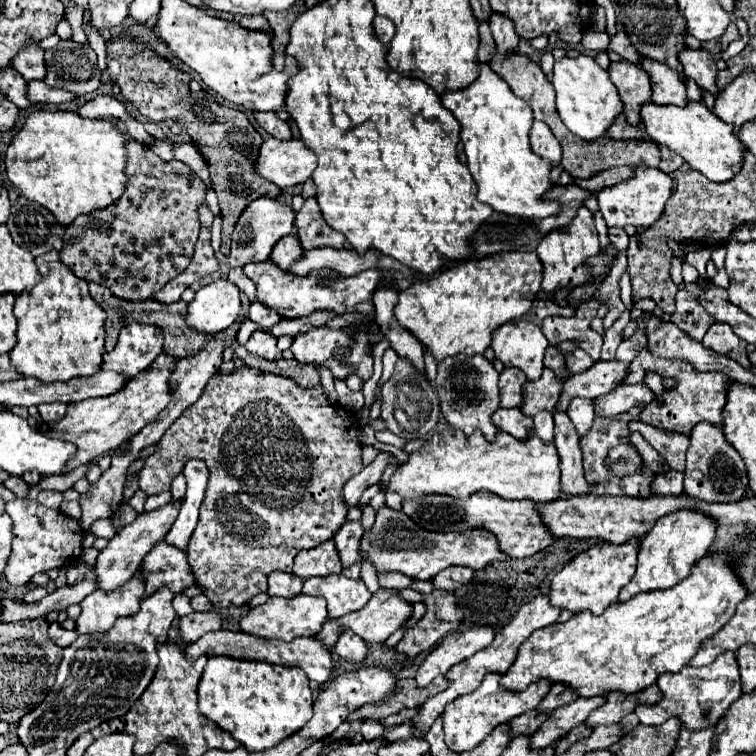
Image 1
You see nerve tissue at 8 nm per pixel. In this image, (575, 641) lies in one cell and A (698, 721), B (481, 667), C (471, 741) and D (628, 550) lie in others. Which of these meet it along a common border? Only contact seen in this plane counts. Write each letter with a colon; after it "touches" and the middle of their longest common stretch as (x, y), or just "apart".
A: touches (671, 671)
B: touches (526, 640)
C: touches (525, 687)
D: touches (593, 612)

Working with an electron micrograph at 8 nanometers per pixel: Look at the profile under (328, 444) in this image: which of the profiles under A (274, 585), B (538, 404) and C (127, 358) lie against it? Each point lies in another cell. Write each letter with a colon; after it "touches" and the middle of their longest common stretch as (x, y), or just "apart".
A: touches (271, 573)
B: apart
C: apart

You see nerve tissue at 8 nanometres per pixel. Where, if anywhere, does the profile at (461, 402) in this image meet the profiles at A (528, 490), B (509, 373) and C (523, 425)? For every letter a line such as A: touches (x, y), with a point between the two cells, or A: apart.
A: touches (474, 432)
B: touches (498, 390)
C: touches (491, 415)

